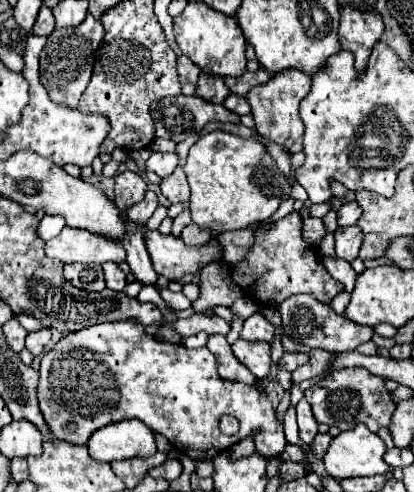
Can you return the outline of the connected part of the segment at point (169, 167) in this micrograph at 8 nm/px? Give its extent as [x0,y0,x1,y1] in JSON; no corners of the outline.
[146,152,178,178]

